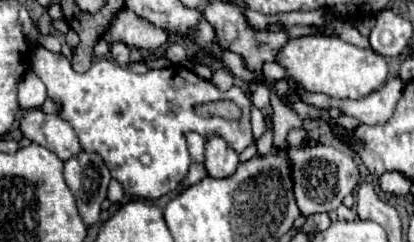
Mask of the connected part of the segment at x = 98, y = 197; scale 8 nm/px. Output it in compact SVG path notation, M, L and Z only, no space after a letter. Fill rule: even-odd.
M80 152L64 162L64 180L78 198L78 212L88 226L98 222L100 204L110 182L108 166L96 152Z

